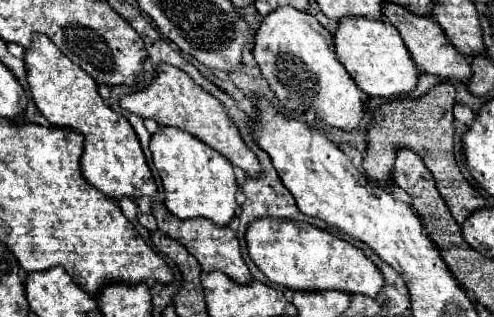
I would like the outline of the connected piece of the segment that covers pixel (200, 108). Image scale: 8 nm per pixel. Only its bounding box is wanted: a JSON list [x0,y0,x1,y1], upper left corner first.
[119,65,261,177]

